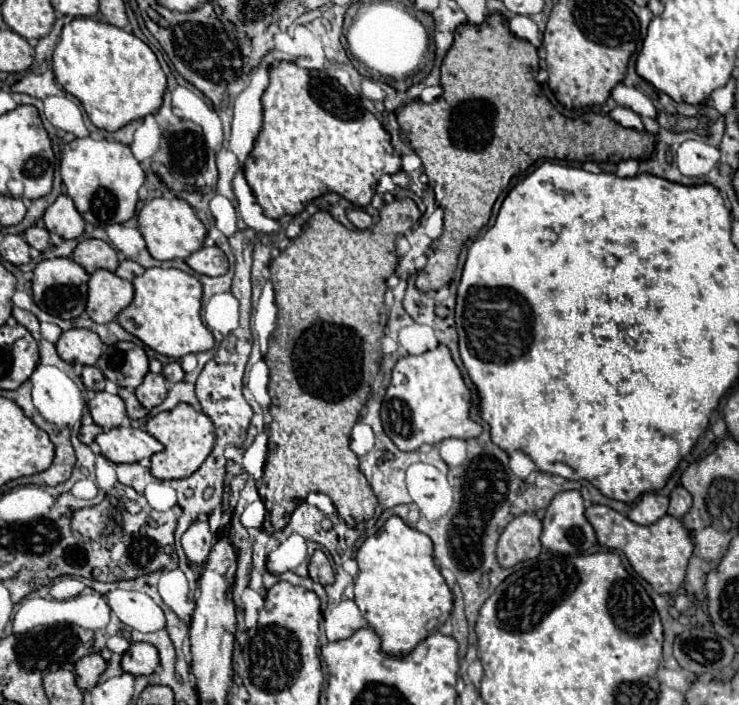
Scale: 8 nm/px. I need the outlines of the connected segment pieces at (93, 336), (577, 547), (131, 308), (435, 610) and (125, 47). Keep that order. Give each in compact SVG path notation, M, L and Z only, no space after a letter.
M69 329L63 331L59 341L55 343L57 355L67 363L95 365L101 357L101 339L97 333L89 329Z
M563 491L555 495L555 499L545 509L543 517L543 533L541 533L541 545L549 551L563 553L563 555L587 555L599 549L599 543L595 539L595 531L591 523L585 519L585 507L579 491Z
M145 269L143 275L133 279L135 297L119 313L117 323L141 339L153 351L181 359L187 353L201 353L213 349L213 333L201 321L201 283L197 277L181 269Z
M401 517L387 519L377 535L363 541L357 551L357 563L359 575L355 579L355 603L371 629L381 637L381 647L385 653L405 655L449 619L453 609L453 593L433 563L433 541L425 533L409 527Z
M89 17L65 23L53 51L53 73L57 83L81 101L91 123L105 131L117 131L131 121L157 113L167 87L155 53L141 39Z

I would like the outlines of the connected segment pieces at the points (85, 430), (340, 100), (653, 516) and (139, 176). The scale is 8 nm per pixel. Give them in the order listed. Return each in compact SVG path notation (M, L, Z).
M91 423L91 425L83 425L81 431L79 431L79 441L85 443L85 445L91 445L91 443L95 441L95 437L97 437L101 431L103 431L103 429L101 429L99 425L95 425L95 423Z
M281 61L271 67L269 77L271 83L261 97L263 127L243 167L245 179L263 213L273 219L285 214L297 215L307 203L329 191L343 195L357 207L367 207L375 195L381 175L393 175L401 169L401 157L393 149L391 137L379 119L363 107L361 99L353 99L337 79L323 75L321 71L307 71L295 63Z
M645 493L641 501L629 511L629 519L639 525L651 525L659 521L663 515L667 515L669 509L669 497L659 493Z
M73 139L61 151L61 179L67 187L67 195L75 201L81 217L97 227L109 223L125 223L135 215L137 193L145 183L145 173L131 149L117 141L107 139Z

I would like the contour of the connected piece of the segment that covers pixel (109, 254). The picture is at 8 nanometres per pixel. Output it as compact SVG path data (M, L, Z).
M83 239L75 247L71 259L79 263L87 273L93 273L97 269L115 271L119 267L117 251L109 243L99 241L99 239Z

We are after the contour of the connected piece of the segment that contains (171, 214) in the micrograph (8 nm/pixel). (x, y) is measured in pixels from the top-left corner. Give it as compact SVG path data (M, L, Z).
M177 197L151 199L139 211L137 221L139 221L139 231L147 243L147 251L151 253L151 257L155 257L159 261L177 259L177 257L187 259L191 253L195 253L197 249L203 247L203 241L207 235L207 229L197 219L193 207L187 201L177 199Z

